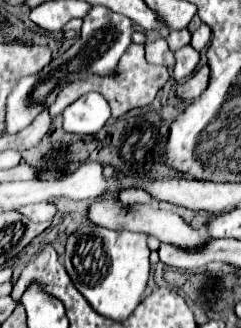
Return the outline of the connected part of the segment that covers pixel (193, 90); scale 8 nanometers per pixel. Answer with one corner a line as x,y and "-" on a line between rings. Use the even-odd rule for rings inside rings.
203,65
191,77
187,77
183,83
177,85
177,95
181,99
193,101
193,99
197,99
197,95
201,95
201,91
205,91
207,83
209,83
209,67

